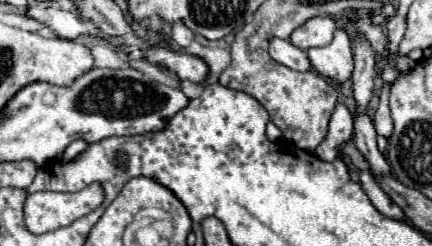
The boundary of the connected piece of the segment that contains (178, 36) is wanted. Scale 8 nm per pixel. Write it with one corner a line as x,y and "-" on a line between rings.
175,23
173,25
173,35
171,39
179,45
179,47
189,47
193,43
193,33
183,25
183,23

